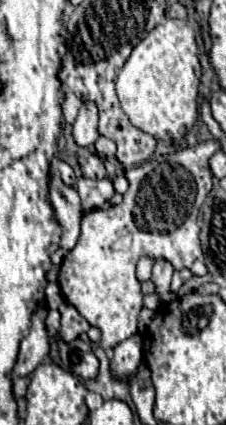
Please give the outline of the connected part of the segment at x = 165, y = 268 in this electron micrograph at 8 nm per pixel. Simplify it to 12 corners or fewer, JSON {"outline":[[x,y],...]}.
{"outline":[[167,259],[153,261],[151,281],[161,303],[175,299],[169,291],[175,269]]}

